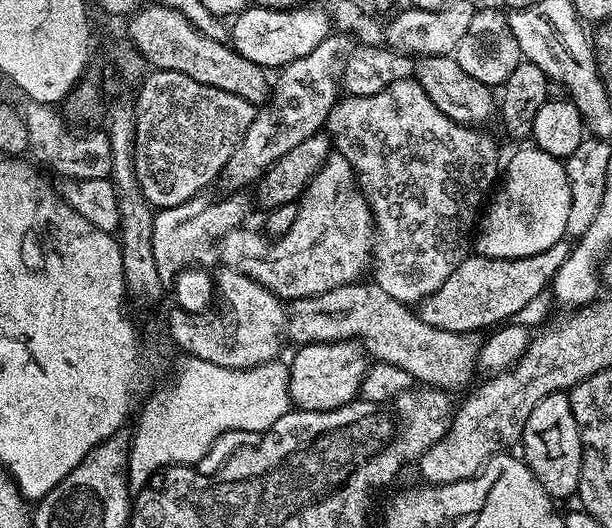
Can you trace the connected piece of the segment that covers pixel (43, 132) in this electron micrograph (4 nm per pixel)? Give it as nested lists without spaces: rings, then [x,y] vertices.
[[[28,104],[22,113],[28,129],[28,150],[40,162],[45,162],[61,179],[94,180],[106,178],[112,172],[112,157],[108,135],[103,129],[93,134],[68,134],[59,109],[48,104]]]

